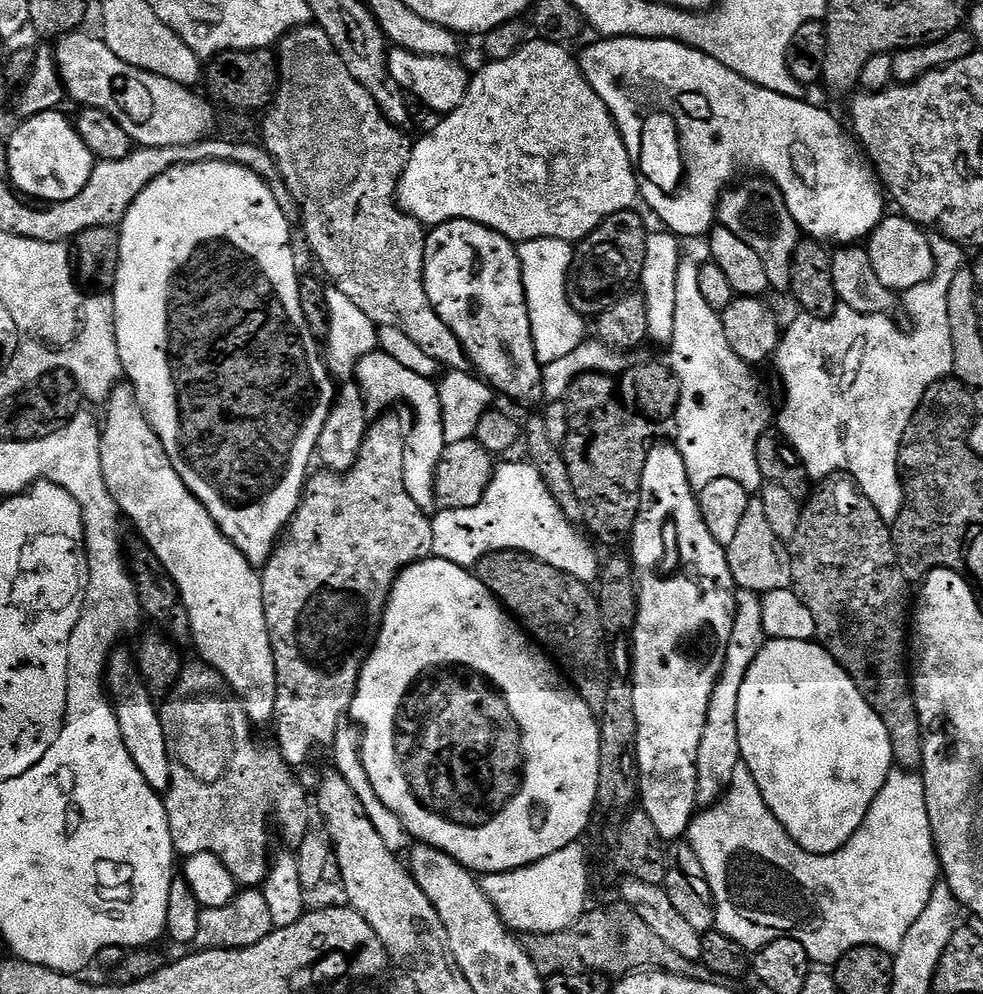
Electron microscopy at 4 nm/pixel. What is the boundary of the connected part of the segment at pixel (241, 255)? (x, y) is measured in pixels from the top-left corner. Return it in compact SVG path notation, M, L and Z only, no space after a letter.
M207 160L197 164L179 164L176 168L168 168L166 174L154 178L154 182L150 182L150 186L146 186L146 190L142 190L142 194L138 194L138 198L134 198L130 210L124 215L124 219L118 225L120 234L120 265L118 266L116 287L110 293L112 302L116 306L116 341L118 342L118 354L124 367L124 376L127 383L136 389L136 396L140 399L140 405L144 408L144 413L150 422L150 426L156 431L156 436L162 442L162 446L166 450L174 470L178 470L178 478L182 478L182 482L186 482L190 494L194 494L194 498L198 498L198 502L202 502L202 506L208 511L210 518L220 527L222 534L226 534L226 538L230 543L254 566L267 564L272 556L274 545L281 539L282 533L292 523L292 518L296 515L300 505L300 497L304 495L304 485L310 475L310 469L313 467L313 465L311 466L312 460L314 464L316 443L322 434L322 426L326 422L328 411L331 410L334 403L333 377L329 373L327 363L322 359L321 349L320 352L316 349L316 344L318 344L317 337L313 336L312 331L306 326L306 318L302 318L302 306L300 305L301 277L299 275L296 276L296 252L292 249L292 228L288 225L290 216L289 213L282 210L282 206L277 202L273 185L270 186L268 184L271 183L265 177L254 174L246 166L231 164L230 162Z

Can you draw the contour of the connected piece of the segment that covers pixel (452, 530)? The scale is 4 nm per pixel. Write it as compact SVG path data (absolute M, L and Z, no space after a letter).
M529 462L504 464L501 468L499 465L493 471L490 486L482 502L478 502L478 506L437 511L431 517L431 522L434 530L433 553L439 559L454 562L469 570L475 569L476 563L492 552L525 552L527 556L533 556L536 560L554 566L554 570L562 570L578 578L585 586L591 585L591 580L593 583L602 571L602 560L596 557L595 550L588 545L589 537L577 525L567 520L558 502L554 500L554 495L550 494L550 490L543 482L541 474Z

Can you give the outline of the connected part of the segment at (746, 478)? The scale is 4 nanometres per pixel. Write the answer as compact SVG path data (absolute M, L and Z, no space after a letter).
M688 258L681 259L678 266L674 330L670 343L670 367L680 383L680 401L674 417L674 443L682 454L682 462L686 462L686 474L692 488L705 488L710 486L710 482L718 482L718 478L734 478L734 482L742 485L749 494L756 494L765 483L764 475L758 470L756 447L761 436L769 431L768 400L764 397L764 388L760 385L759 378L756 377L757 369L738 358L734 350L730 350L721 313L714 311L702 295L702 285L698 283L699 269L700 264Z

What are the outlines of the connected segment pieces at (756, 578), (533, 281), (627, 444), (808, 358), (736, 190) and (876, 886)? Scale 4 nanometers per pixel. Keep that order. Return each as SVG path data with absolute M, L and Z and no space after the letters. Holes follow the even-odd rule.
M760 498L749 499L746 518L742 518L734 542L726 546L726 551L730 562L730 574L739 591L763 594L792 588L792 553L789 545L774 534Z
M525 240L519 245L518 251L530 326L533 330L538 329L535 333L536 343L548 347L549 357L563 356L574 347L573 341L563 340L566 289L568 272L572 268L573 245L567 240Z
M587 372L582 374L576 379L573 384L568 387L568 394L566 397L566 403L568 406L568 433L564 439L562 445L562 451L564 460L566 462L566 468L570 472L571 485L574 488L574 494L578 496L578 500L582 504L582 508L585 511L585 520L583 527L587 529L593 537L597 536L604 544L616 544L619 540L627 541L632 534L632 527L636 521L636 515L640 509L640 491L642 490L642 470L646 466L646 458L648 452L653 446L654 437L652 437L652 424L651 419L645 418L640 415L639 412L628 408L624 405L623 400L618 395L618 384L615 379L607 372Z
M936 234L931 237L932 253L936 263L936 273L926 282L914 286L910 291L903 293L902 308L912 315L912 332L900 332L898 325L888 316L863 316L854 310L843 306L837 307L833 316L827 320L820 320L816 316L807 314L797 315L797 320L792 325L783 329L780 338L780 347L776 350L774 365L776 372L780 375L780 384L784 387L784 405L780 408L780 429L779 435L791 444L793 450L800 456L804 469L807 470L809 477L813 481L823 482L837 474L847 474L854 481L857 488L870 498L874 510L882 514L882 518L889 526L895 525L898 514L904 509L904 482L902 479L902 469L900 466L900 443L904 437L904 431L909 422L912 421L912 415L918 410L922 398L926 394L928 387L934 382L943 380L953 375L954 366L954 346L952 345L952 335L950 334L950 310L948 301L953 299L954 287L952 283L956 280L956 275L960 272L960 267L964 264L965 249L961 245L955 244L953 240L947 240L945 236Z
M752 178L756 180L744 180L733 183L721 195L720 203L716 206L716 218L719 227L730 230L758 254L762 266L766 270L769 289L787 293L792 286L792 259L794 250L799 246L802 233L800 227L794 222L790 210L786 206L786 198L782 198L782 190L767 178ZM759 216L765 216L768 220L756 221ZM780 235L780 240L776 237ZM768 240L765 244L760 244Z
M744 763L734 766L734 778L730 782L727 792L712 807L697 811L696 815L693 816L686 840L692 849L692 853L698 858L699 871L702 873L704 881L707 882L712 891L712 900L716 903L716 928L719 932L726 934L746 950L759 950L770 942L782 938L797 940L802 942L802 946L806 946L809 961L816 966L835 965L852 948L874 947L894 954L902 946L910 926L914 926L914 922L918 922L918 916L922 914L922 910L926 910L926 904L930 902L934 886L942 876L940 859L936 857L936 844L932 840L930 814L926 810L924 777L919 771L899 766L893 767L892 773L886 778L878 798L870 806L860 829L844 843L842 848L828 856L815 856L812 852L802 850L802 846L798 846L794 842L794 838L790 838L790 834L782 826L782 822L778 822L778 818L774 818L770 806L766 806L766 802L762 798L762 790L758 790L758 782L754 782L754 774L750 774L750 770Z

